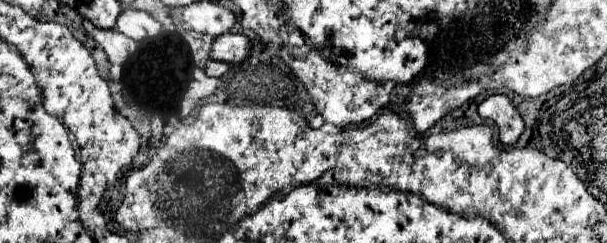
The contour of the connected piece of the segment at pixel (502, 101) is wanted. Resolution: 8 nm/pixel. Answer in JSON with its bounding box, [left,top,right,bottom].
[478,95,524,145]

